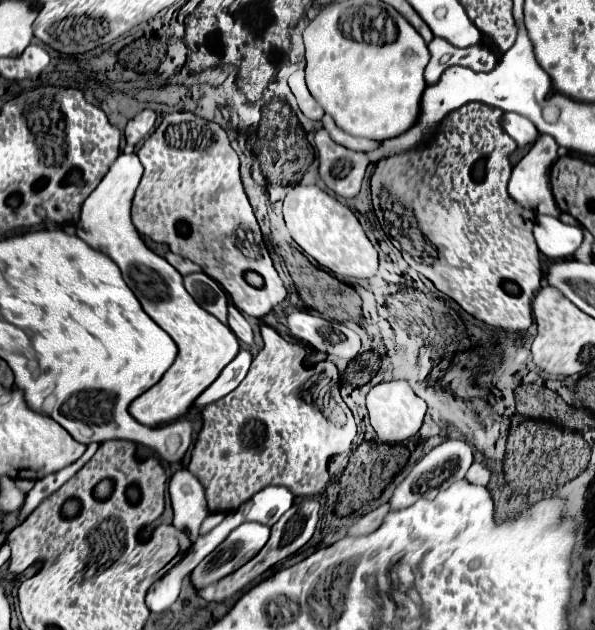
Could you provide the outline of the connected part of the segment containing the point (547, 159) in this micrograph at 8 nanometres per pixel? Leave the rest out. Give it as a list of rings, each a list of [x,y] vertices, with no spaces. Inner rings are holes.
[[[545,134],[539,136],[539,142],[535,142],[529,154],[513,168],[509,194],[529,210],[559,216],[561,210],[557,208],[549,186],[549,170],[555,160],[557,142],[545,140]]]

